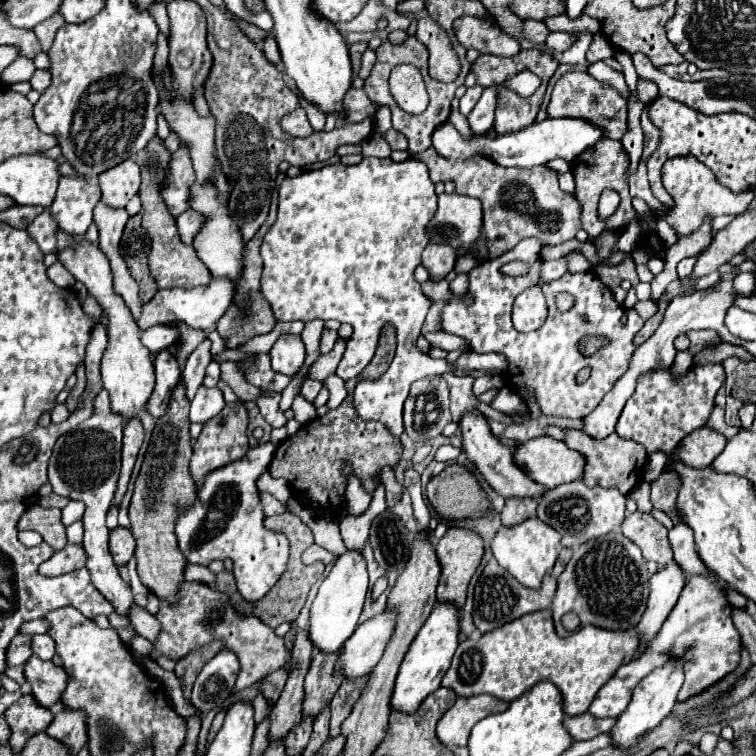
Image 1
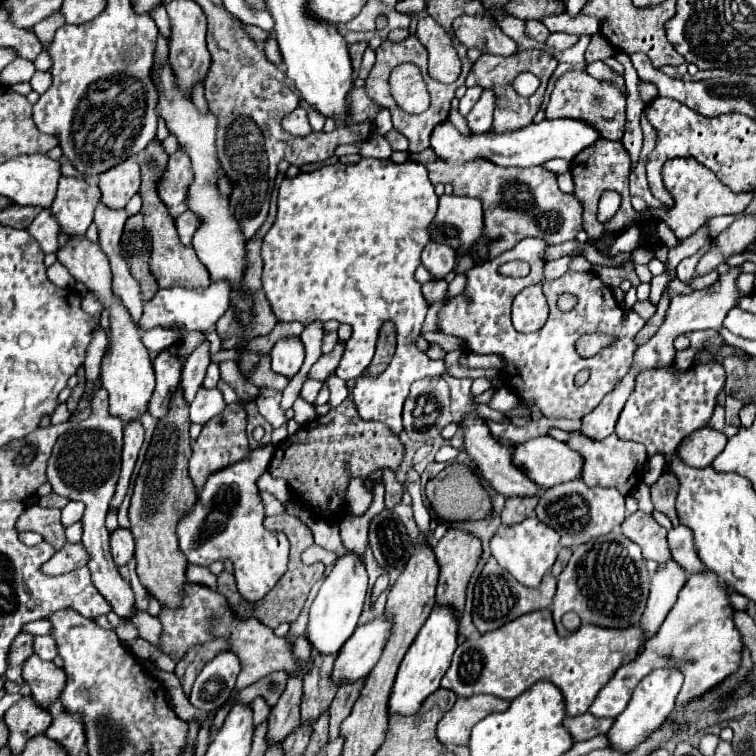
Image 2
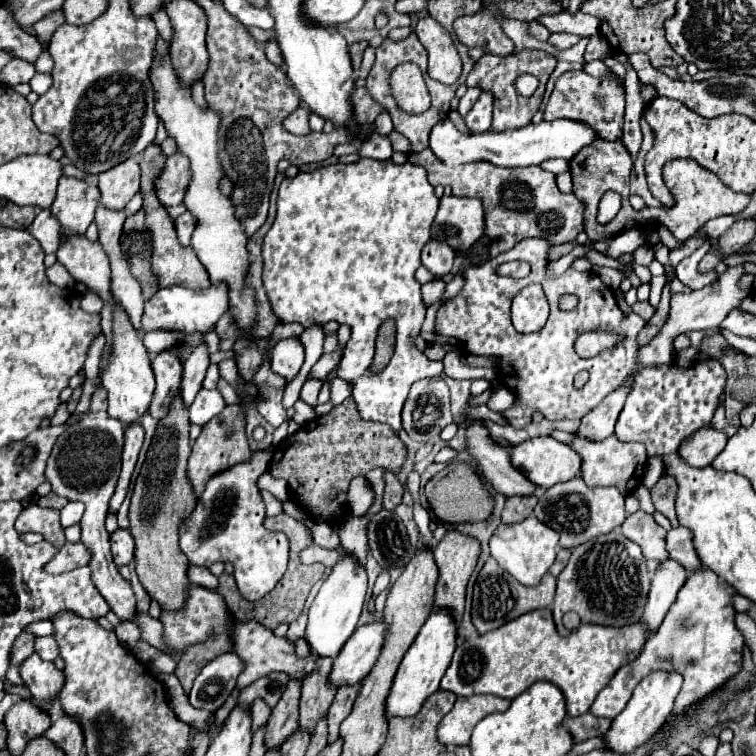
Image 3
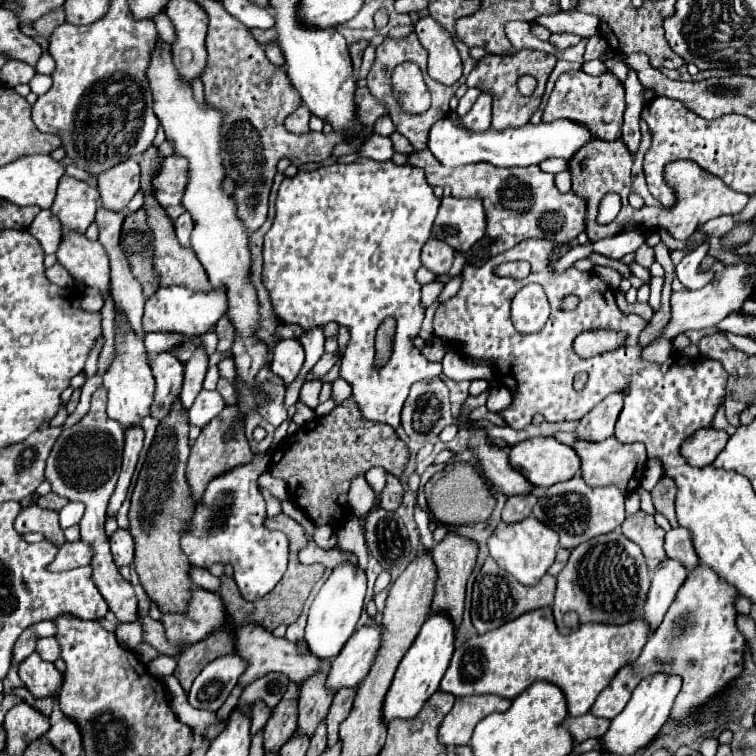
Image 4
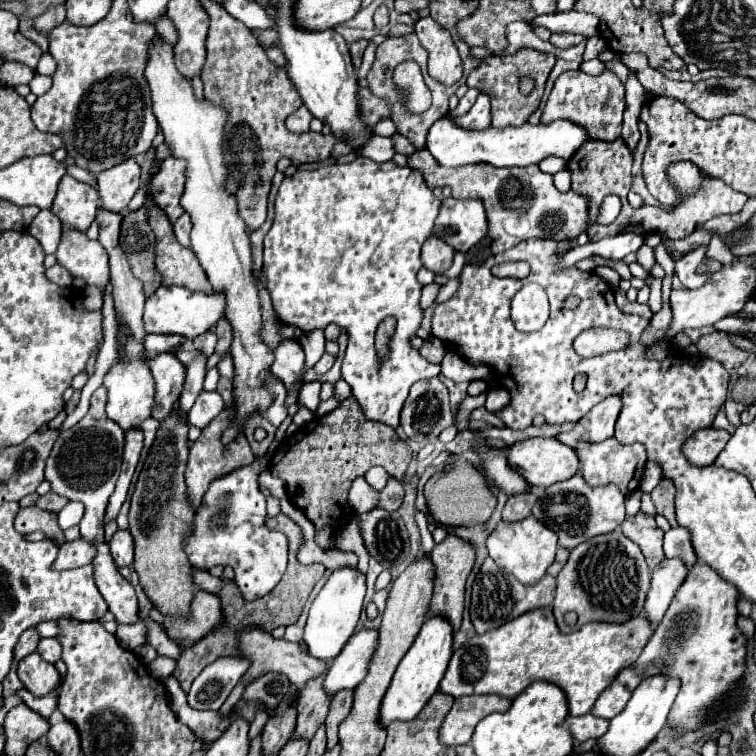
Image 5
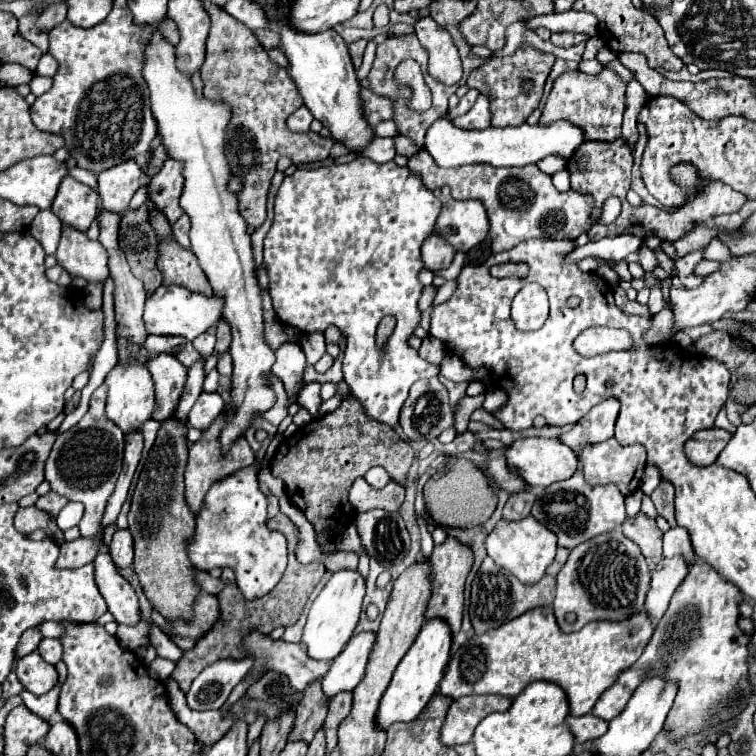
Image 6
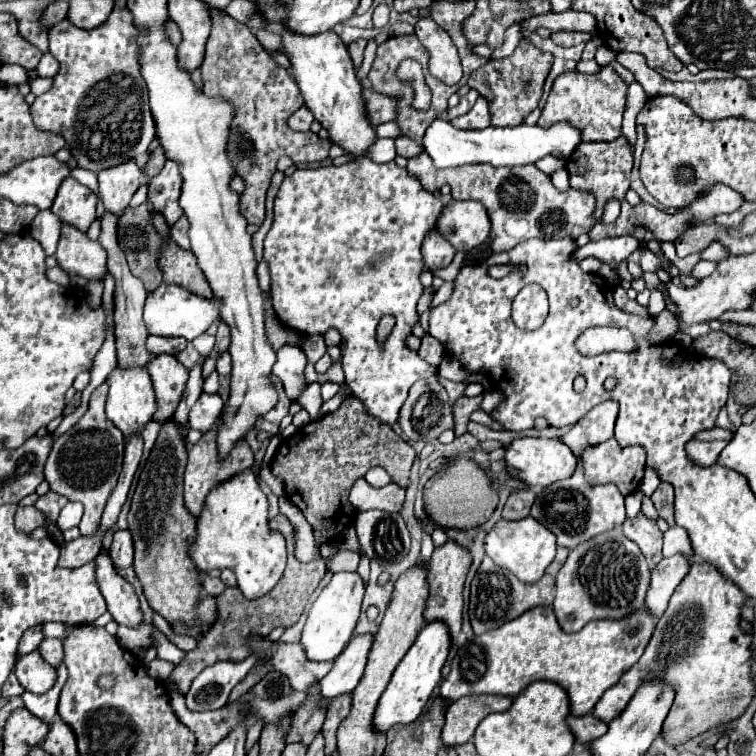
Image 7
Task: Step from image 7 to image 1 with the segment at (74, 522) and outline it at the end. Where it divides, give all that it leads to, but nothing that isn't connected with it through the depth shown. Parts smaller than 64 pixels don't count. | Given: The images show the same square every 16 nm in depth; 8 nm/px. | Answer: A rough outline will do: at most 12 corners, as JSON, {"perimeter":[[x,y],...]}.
{"perimeter":[[72,500],[62,510],[62,522],[70,526],[84,514],[84,504]]}

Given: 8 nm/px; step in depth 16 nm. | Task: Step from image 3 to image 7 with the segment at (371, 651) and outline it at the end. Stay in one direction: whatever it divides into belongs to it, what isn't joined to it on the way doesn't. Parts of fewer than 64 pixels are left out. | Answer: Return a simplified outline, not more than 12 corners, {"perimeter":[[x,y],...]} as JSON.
{"perimeter":[[372,634],[354,636],[320,680],[320,694],[350,694],[364,676]]}

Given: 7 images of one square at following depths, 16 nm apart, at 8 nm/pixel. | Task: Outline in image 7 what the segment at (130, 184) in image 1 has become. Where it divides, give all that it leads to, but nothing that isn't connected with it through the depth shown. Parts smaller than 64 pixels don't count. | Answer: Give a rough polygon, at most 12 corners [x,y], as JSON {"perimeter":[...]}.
{"perimeter":[[134,160],[100,172],[106,210],[128,208],[142,172]]}

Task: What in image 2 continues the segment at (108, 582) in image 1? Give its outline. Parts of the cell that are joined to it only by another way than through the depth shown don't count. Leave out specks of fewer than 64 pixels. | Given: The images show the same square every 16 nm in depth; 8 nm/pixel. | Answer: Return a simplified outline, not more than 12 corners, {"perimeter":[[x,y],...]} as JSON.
{"perimeter":[[98,388],[86,420],[54,444],[52,490],[86,504],[92,582],[120,618],[134,594],[104,526],[120,474],[120,420]]}

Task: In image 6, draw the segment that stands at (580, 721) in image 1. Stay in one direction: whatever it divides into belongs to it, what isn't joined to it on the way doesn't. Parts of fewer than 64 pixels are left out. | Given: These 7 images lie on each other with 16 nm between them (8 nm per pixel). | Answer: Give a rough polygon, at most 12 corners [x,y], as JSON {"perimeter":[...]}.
{"perimeter":[[584,714],[568,716],[566,724],[578,744],[596,740],[608,722]]}

